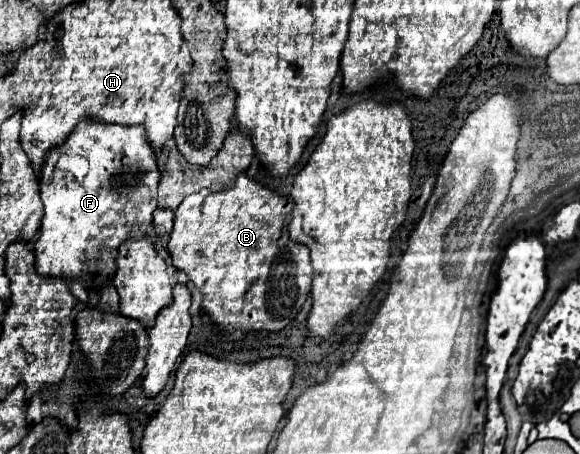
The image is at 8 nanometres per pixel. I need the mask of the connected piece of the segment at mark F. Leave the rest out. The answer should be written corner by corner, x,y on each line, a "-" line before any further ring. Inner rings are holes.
81,120
75,132
49,152
41,170
39,192
45,214
33,244
37,274
83,280
87,292
111,284
121,242
143,238
153,222
157,184
155,152
147,144
143,128

